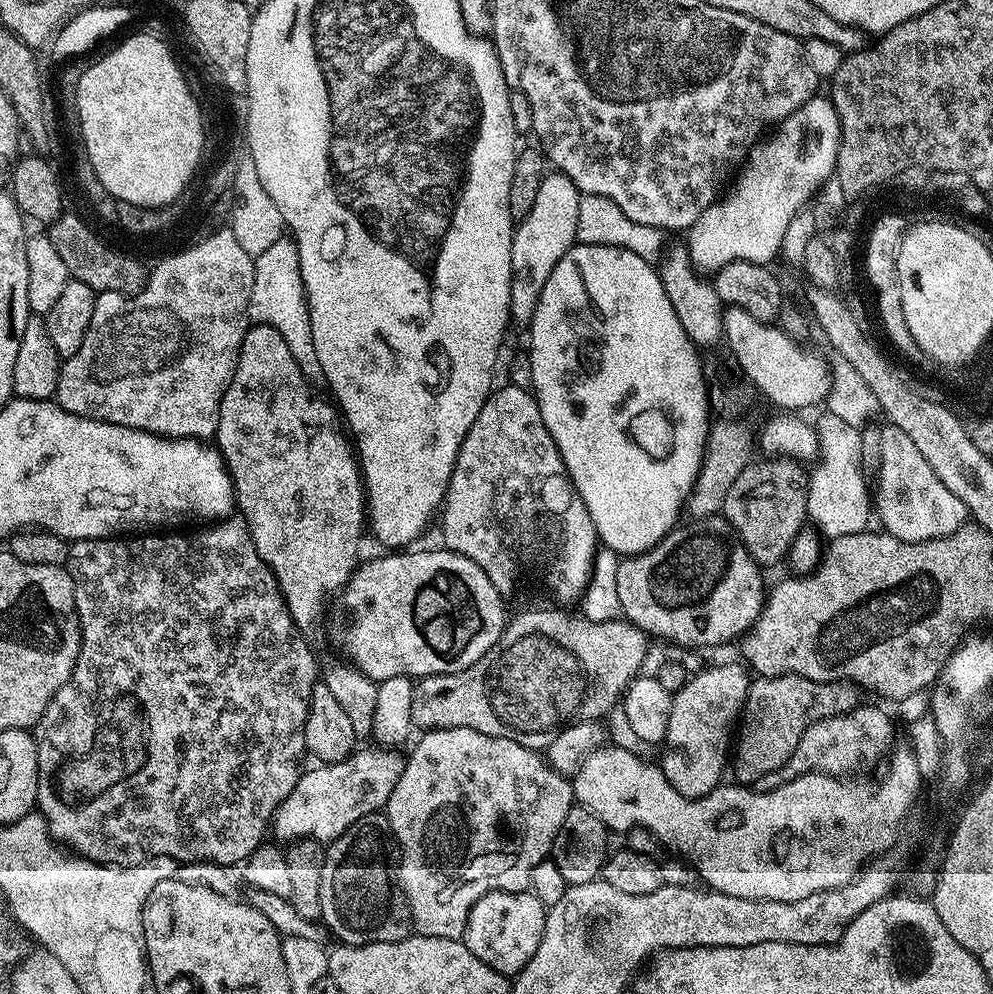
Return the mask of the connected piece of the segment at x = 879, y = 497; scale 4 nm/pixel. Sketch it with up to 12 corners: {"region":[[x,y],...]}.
{"region":[[883,429],[874,512],[906,542],[969,519],[902,430]]}

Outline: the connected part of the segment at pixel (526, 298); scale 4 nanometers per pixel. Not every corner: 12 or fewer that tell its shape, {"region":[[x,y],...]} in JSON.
{"region":[[549,171],[515,225],[508,307],[531,325],[550,270],[577,243],[581,195]]}

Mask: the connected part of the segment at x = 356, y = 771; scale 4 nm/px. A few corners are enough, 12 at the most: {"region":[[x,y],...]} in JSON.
{"region":[[353,751],[276,807],[283,842],[338,838],[385,807],[405,757]]}

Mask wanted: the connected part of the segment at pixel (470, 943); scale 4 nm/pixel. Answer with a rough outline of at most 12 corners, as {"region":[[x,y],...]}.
{"region":[[531,891],[488,892],[462,939],[509,978],[542,942],[548,908]]}

